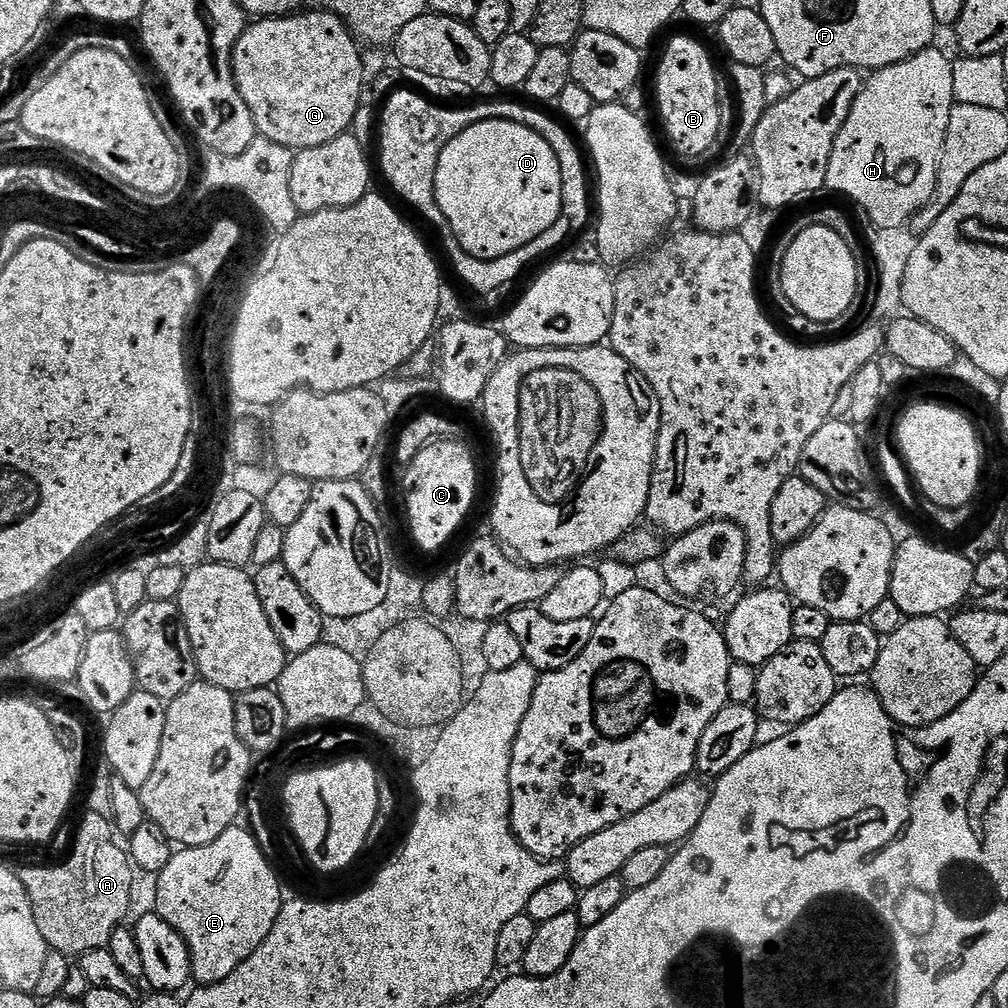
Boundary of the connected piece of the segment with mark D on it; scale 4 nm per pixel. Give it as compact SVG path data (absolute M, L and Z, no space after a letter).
M483 120L471 124L442 150L436 171L436 201L464 250L479 260L502 258L557 227L565 215L562 170L550 142L527 124Z

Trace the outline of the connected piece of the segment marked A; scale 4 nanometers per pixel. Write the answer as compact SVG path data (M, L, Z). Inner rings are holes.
M91 810L85 811L84 821L76 832L76 845L72 848L72 857L57 868L24 868L18 875L26 894L30 898L30 906L34 910L34 918L38 922L38 930L42 930L42 938L53 953L61 952L64 956L78 958L83 952L95 948L107 948L110 934L125 923L130 906L130 884L133 865L123 847L112 841L114 828L109 820L99 817Z

